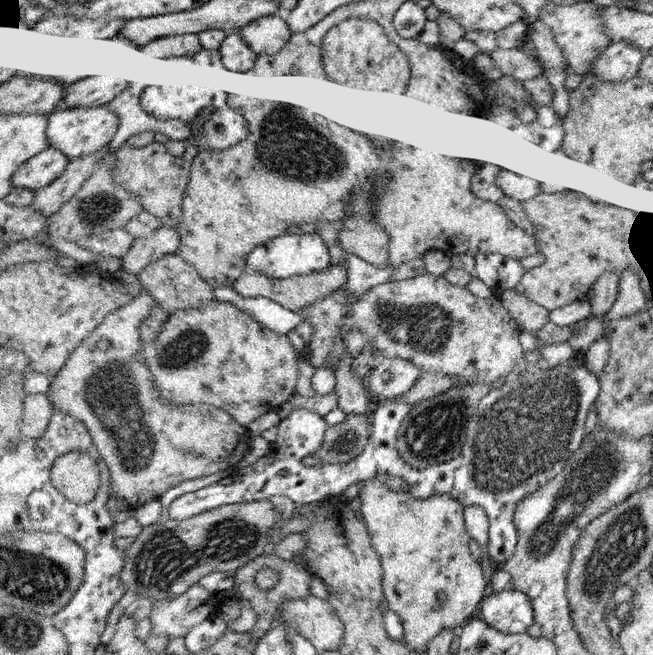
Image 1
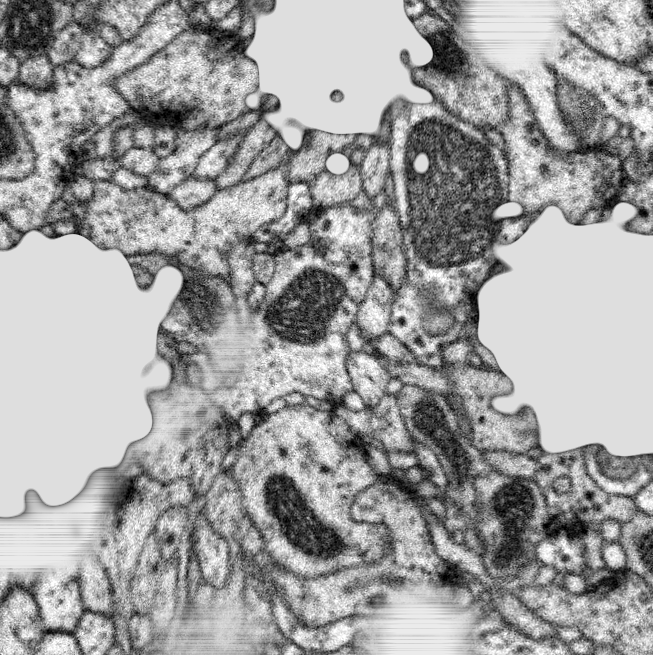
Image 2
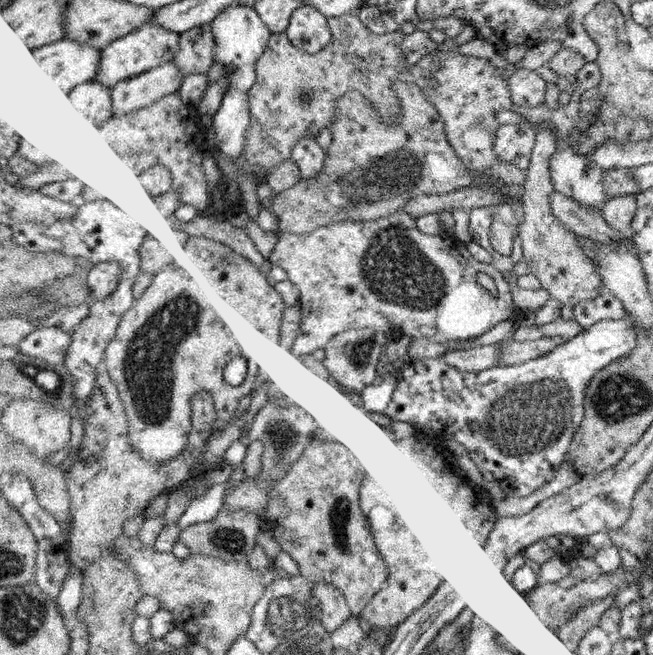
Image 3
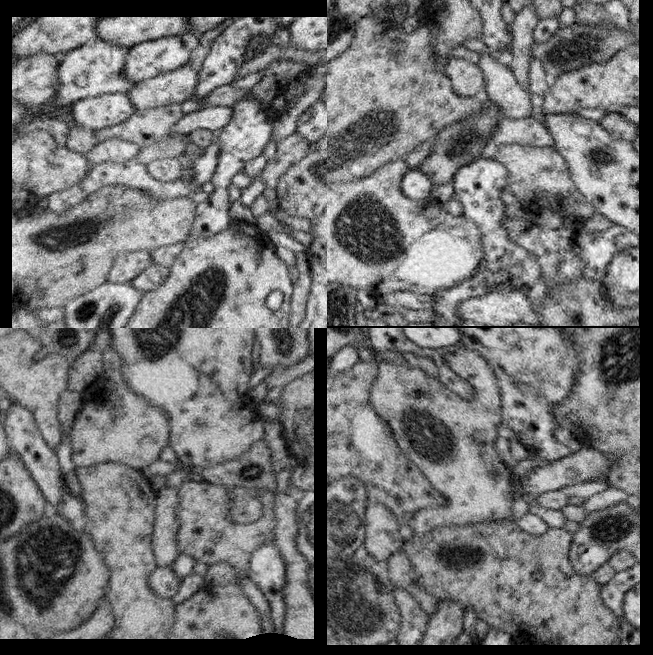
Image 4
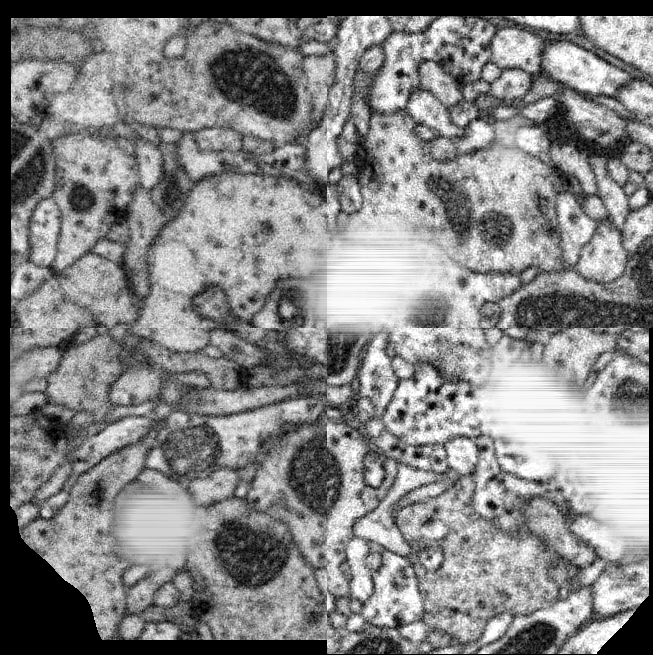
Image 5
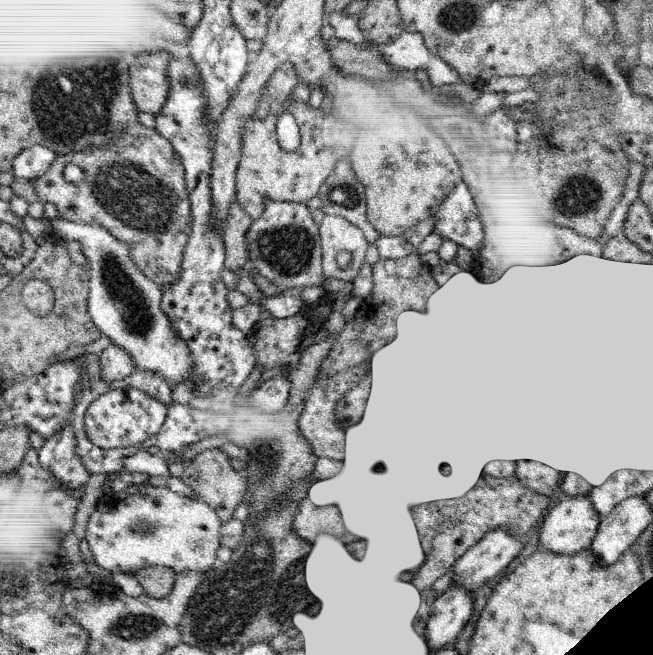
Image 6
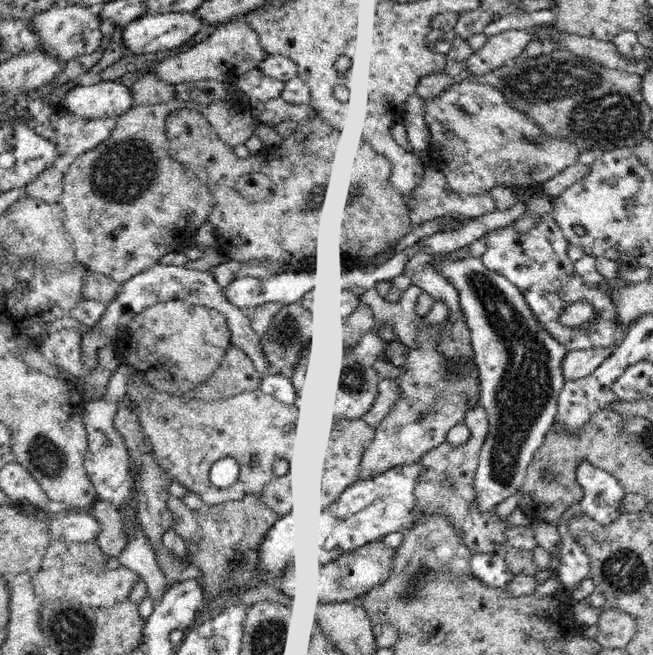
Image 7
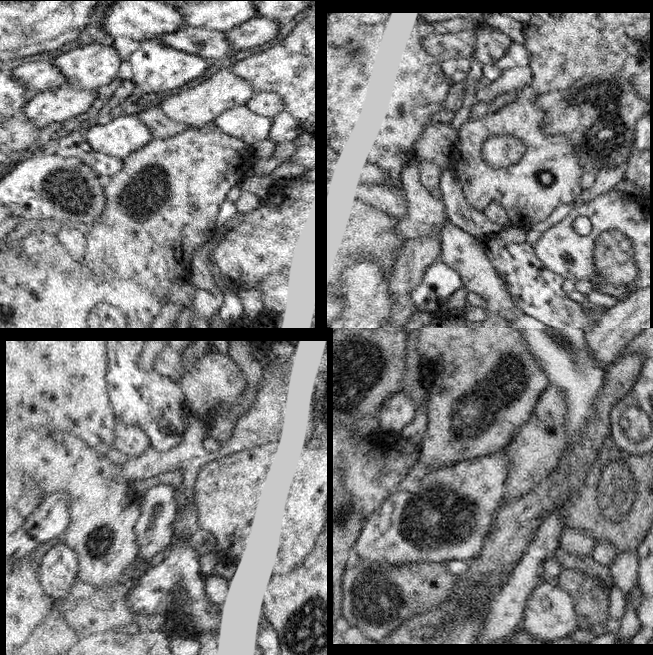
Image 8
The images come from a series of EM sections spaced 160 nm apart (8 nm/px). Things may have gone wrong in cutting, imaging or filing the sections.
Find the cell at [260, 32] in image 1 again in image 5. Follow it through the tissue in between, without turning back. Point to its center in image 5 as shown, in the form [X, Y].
[513, 84]

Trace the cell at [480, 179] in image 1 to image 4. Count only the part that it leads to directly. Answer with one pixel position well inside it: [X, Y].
[499, 82]

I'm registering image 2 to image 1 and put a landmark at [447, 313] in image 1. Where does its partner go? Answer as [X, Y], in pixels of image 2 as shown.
[316, 272]

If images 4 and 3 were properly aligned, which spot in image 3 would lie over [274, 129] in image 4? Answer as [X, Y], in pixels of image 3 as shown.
[266, 137]

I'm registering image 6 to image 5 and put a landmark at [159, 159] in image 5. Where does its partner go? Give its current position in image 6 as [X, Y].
[495, 97]

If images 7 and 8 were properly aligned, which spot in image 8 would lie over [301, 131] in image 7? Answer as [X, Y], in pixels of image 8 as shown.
[290, 163]

